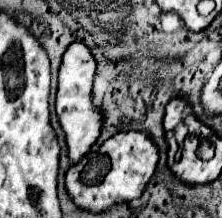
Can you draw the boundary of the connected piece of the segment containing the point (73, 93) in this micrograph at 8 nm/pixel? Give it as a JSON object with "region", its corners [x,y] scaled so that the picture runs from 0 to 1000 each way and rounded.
{"region":[[[338,188],[302,216],[275,271],[266,307],[266,381],[257,381],[257,445],[248,445],[248,509],[275,564],[275,592],[293,610],[302,683],[311,683],[311,739],[320,757],[356,748],[356,729],[419,674],[428,638],[455,601],[455,509],[419,491],[410,472],[410,399],[419,399],[419,344],[428,344],[428,271],[410,234],[365,197]]]}

